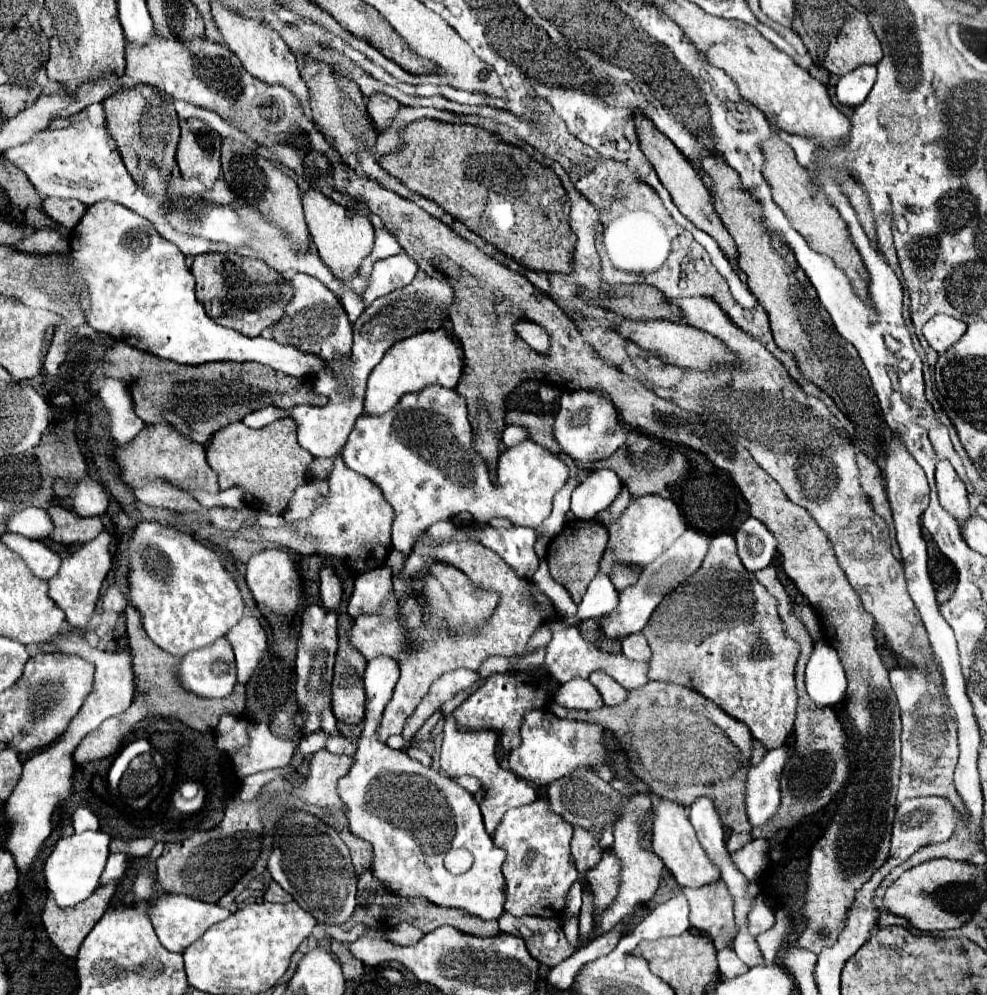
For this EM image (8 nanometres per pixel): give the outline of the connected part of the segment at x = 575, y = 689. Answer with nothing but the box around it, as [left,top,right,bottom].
[555,678,603,710]

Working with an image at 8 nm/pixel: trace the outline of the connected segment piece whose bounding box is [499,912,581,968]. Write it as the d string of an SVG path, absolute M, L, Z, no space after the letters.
M503 912L503 916L499 918L499 928L505 934L511 936L519 936L525 940L529 954L553 968L559 962L563 962L565 958L569 958L579 946L571 946L559 926L557 920L553 918L537 918L537 916L527 916L527 918L515 918L507 912Z

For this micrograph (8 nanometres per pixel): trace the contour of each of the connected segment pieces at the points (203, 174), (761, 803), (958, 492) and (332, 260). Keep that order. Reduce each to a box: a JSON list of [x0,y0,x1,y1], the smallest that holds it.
[[177,120,221,188],[745,745,788,826],[935,460,971,524],[303,188,373,282]]

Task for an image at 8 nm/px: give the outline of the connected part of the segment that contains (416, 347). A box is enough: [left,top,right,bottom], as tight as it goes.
[365,328,463,414]

